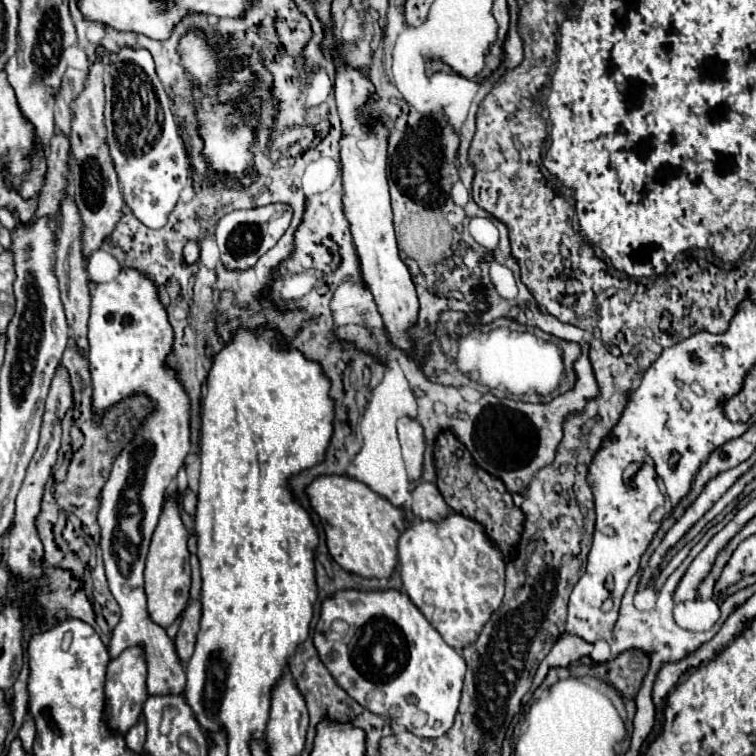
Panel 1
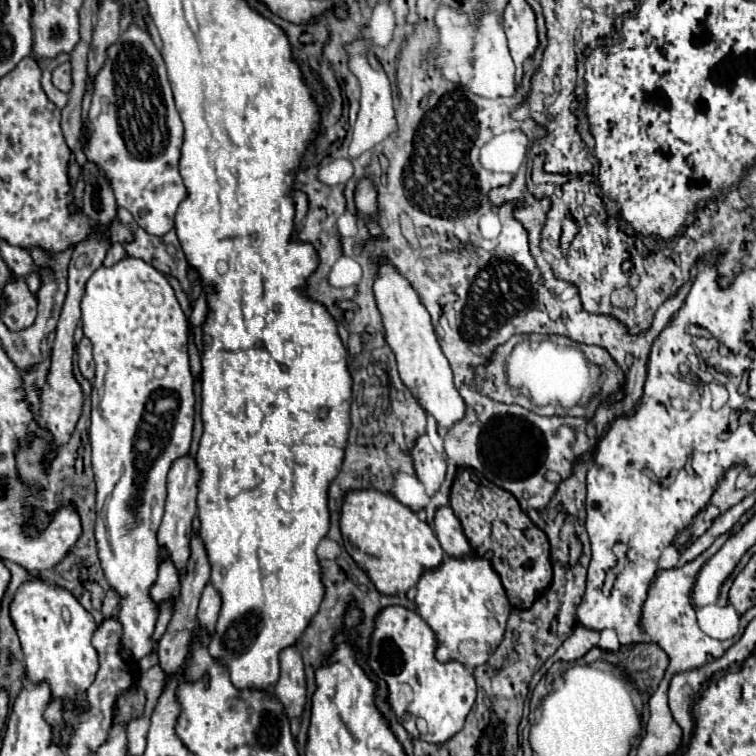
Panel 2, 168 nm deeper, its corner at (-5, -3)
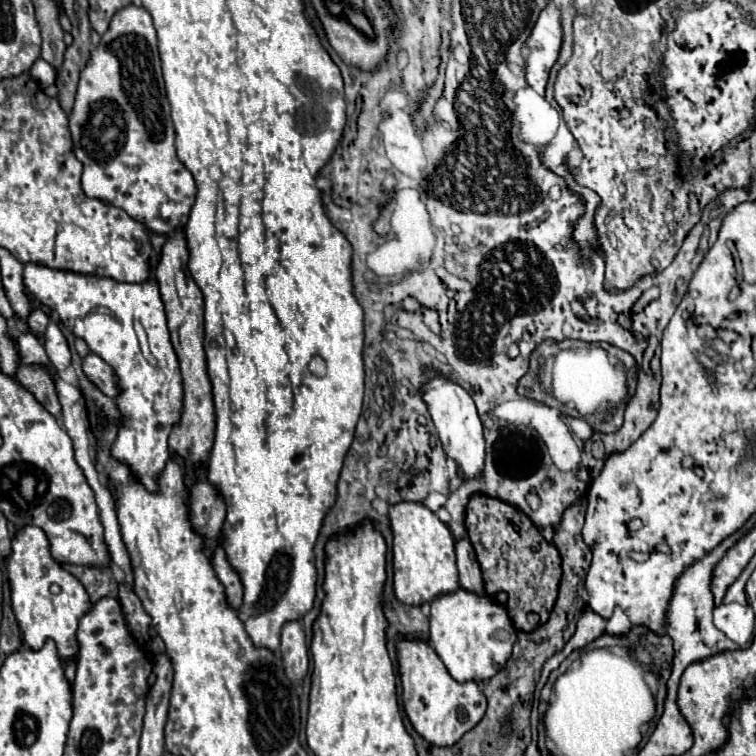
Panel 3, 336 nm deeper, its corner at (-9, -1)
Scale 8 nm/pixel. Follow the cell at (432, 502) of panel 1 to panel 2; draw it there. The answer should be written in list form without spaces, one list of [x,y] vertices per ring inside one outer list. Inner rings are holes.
[[[451,507],[437,509],[435,521],[433,521],[433,531],[435,531],[435,535],[437,535],[447,557],[465,559],[471,555],[469,541],[465,541],[465,533],[461,529],[461,523],[453,515]]]

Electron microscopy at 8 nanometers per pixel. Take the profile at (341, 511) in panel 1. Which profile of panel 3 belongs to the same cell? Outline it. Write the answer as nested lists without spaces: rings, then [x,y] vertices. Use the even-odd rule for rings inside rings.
[[[399,501],[389,505],[389,525],[393,531],[393,591],[401,603],[419,605],[433,601],[441,593],[459,587],[455,565],[455,539],[447,525],[421,503]]]

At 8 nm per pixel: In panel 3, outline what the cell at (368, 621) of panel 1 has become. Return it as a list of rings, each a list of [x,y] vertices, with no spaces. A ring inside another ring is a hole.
[[[401,637],[397,641],[397,663],[399,663],[399,677],[403,685],[403,707],[405,713],[415,727],[415,731],[429,741],[431,745],[449,747],[457,743],[463,733],[473,729],[487,709],[487,701],[483,691],[475,681],[457,683],[439,655],[433,651],[429,641],[417,643],[417,639]]]

